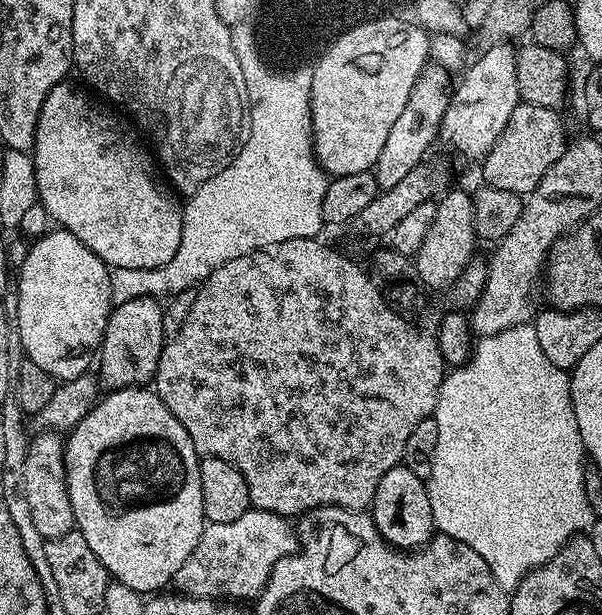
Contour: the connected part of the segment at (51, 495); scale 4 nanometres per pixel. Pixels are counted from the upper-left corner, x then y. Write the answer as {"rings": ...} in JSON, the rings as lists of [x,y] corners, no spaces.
{"rings":[[[40,431],[24,453],[24,501],[26,511],[34,518],[34,527],[45,539],[73,532],[76,520],[70,507],[70,491],[64,462],[65,438],[56,431]]]}

